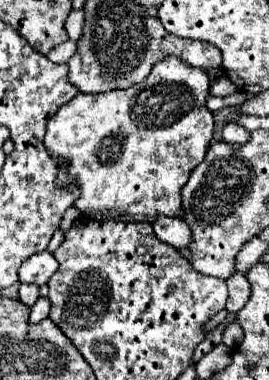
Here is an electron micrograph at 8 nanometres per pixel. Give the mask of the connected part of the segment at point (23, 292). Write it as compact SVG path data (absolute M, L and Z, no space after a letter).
M20 285L20 301L28 307L32 307L38 299L38 287L36 285Z

